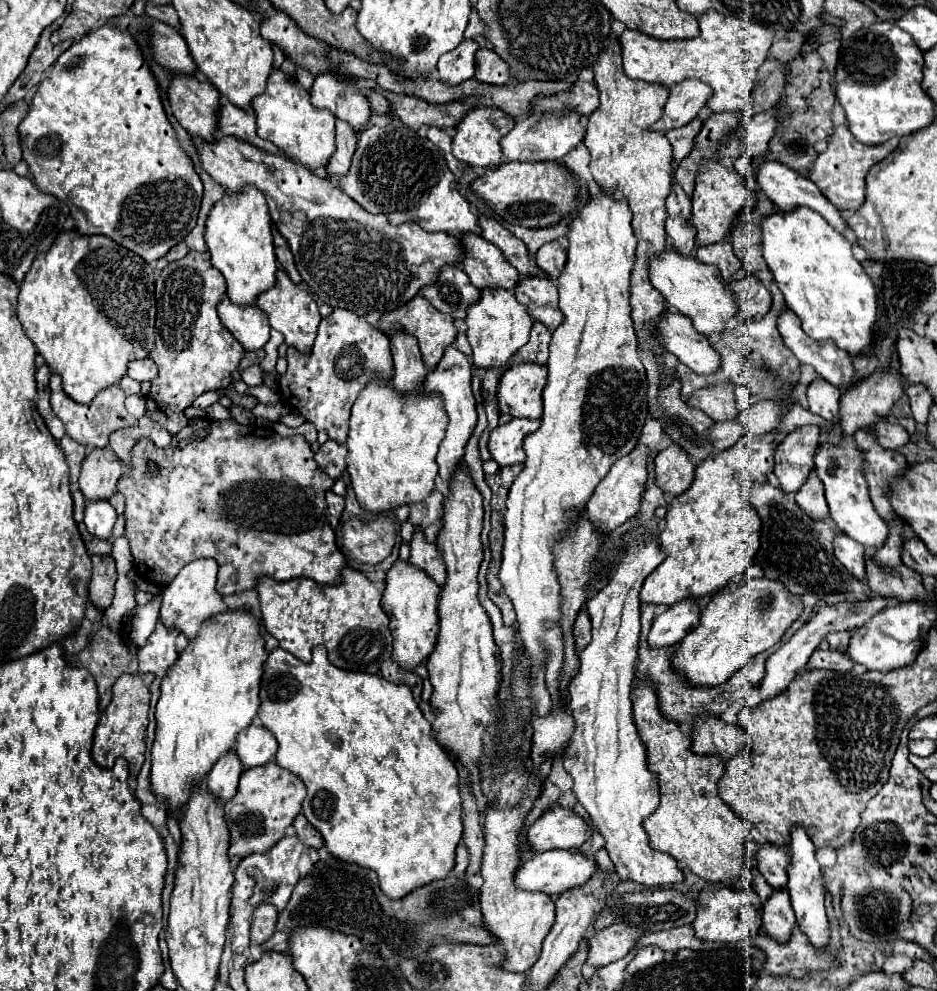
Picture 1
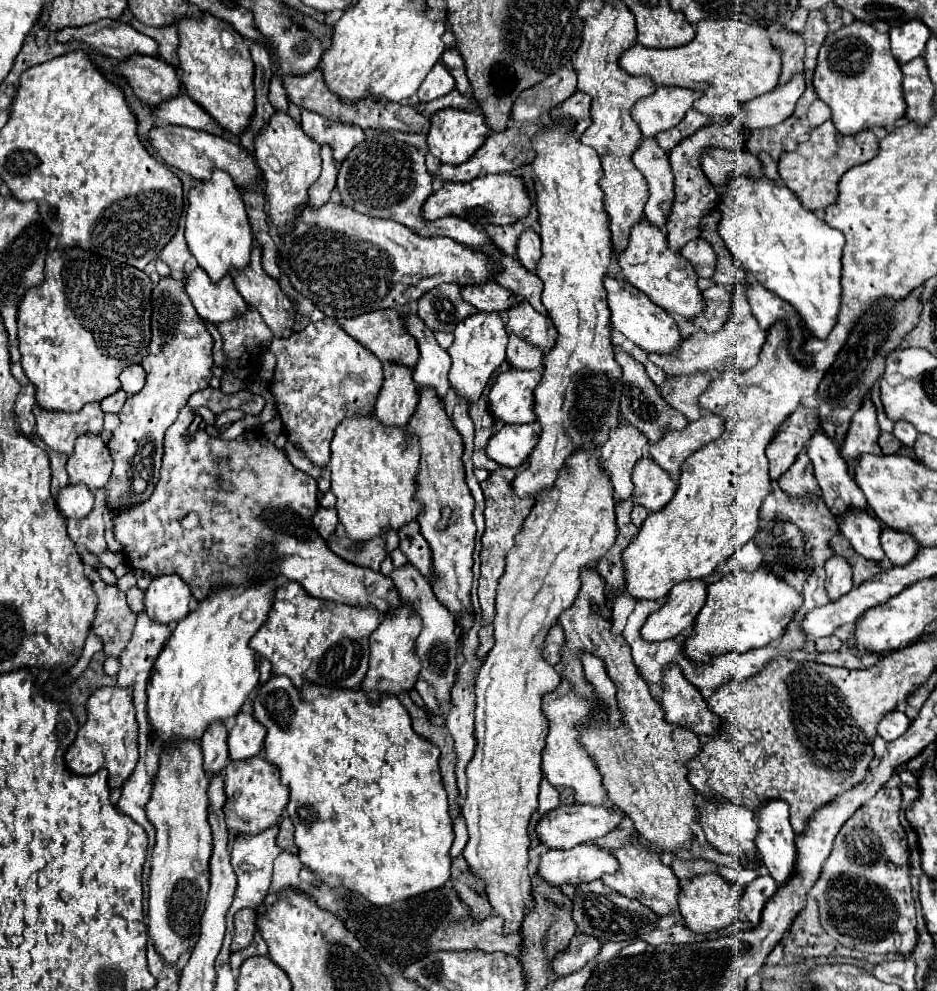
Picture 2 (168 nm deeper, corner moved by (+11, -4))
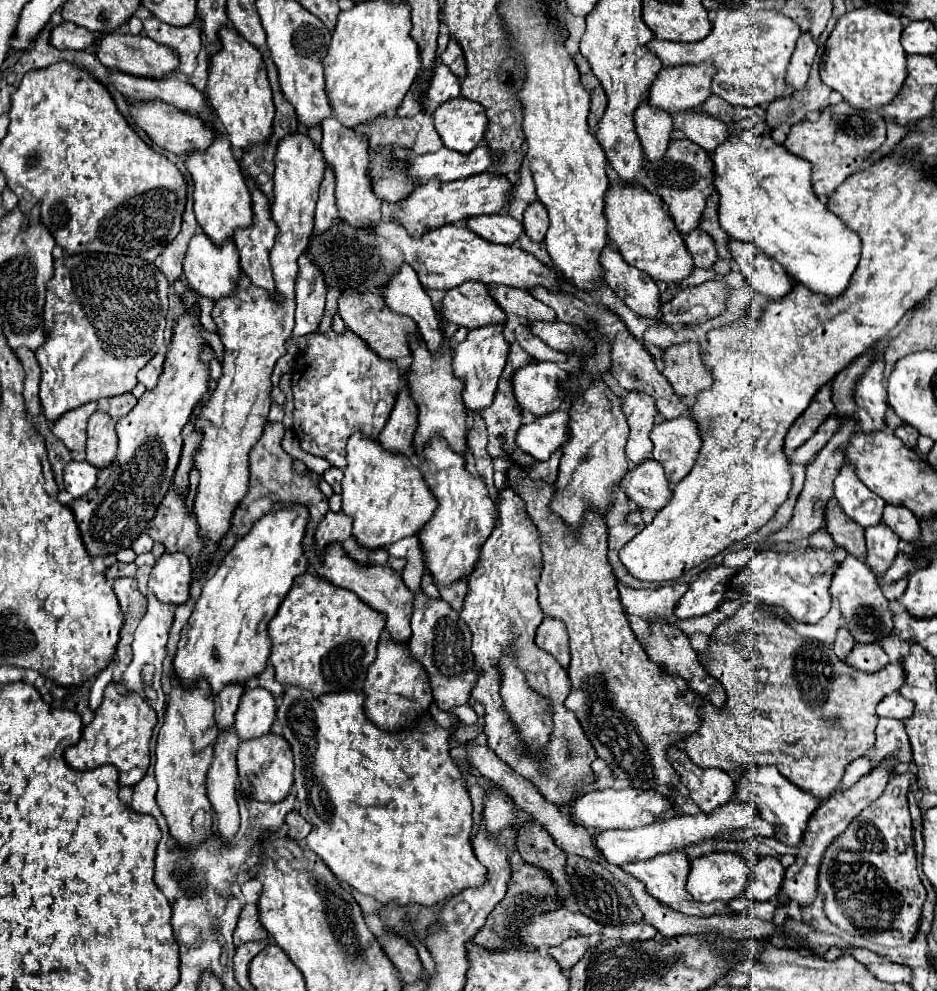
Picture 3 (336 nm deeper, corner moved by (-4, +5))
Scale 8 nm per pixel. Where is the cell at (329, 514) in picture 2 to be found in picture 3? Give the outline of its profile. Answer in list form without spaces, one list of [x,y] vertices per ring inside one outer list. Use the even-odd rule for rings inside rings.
[[[328,511],[324,519],[318,523],[318,529],[314,533],[316,541],[316,553],[320,555],[328,545],[332,543],[344,543],[352,535],[352,519],[344,513],[332,513]]]

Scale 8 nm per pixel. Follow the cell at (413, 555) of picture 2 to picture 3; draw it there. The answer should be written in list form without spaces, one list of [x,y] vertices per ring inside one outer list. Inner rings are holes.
[[[456,581],[450,587],[440,587],[440,597],[444,601],[448,601],[448,605],[452,605],[454,611],[460,611],[464,605],[464,597],[466,597],[468,585],[466,581]]]

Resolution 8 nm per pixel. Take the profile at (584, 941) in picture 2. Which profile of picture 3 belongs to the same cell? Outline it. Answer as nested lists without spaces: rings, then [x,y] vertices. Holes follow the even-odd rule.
[[[570,937],[558,947],[550,947],[548,955],[556,959],[562,971],[572,969],[588,949],[588,937]]]

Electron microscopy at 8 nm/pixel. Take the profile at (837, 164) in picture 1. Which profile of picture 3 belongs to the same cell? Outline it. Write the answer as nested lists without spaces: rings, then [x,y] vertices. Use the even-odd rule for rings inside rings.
[[[846,101],[822,109],[818,121],[800,121],[792,125],[784,147],[790,153],[812,163],[812,189],[816,195],[830,195],[852,173],[876,153],[886,139],[886,121],[876,109],[852,109]]]

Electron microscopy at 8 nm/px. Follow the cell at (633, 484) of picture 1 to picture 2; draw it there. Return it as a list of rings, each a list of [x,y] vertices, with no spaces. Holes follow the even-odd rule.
[[[619,424],[619,428],[613,430],[609,440],[601,446],[599,464],[609,474],[615,500],[631,500],[633,466],[643,456],[645,444],[647,438],[635,426]]]

